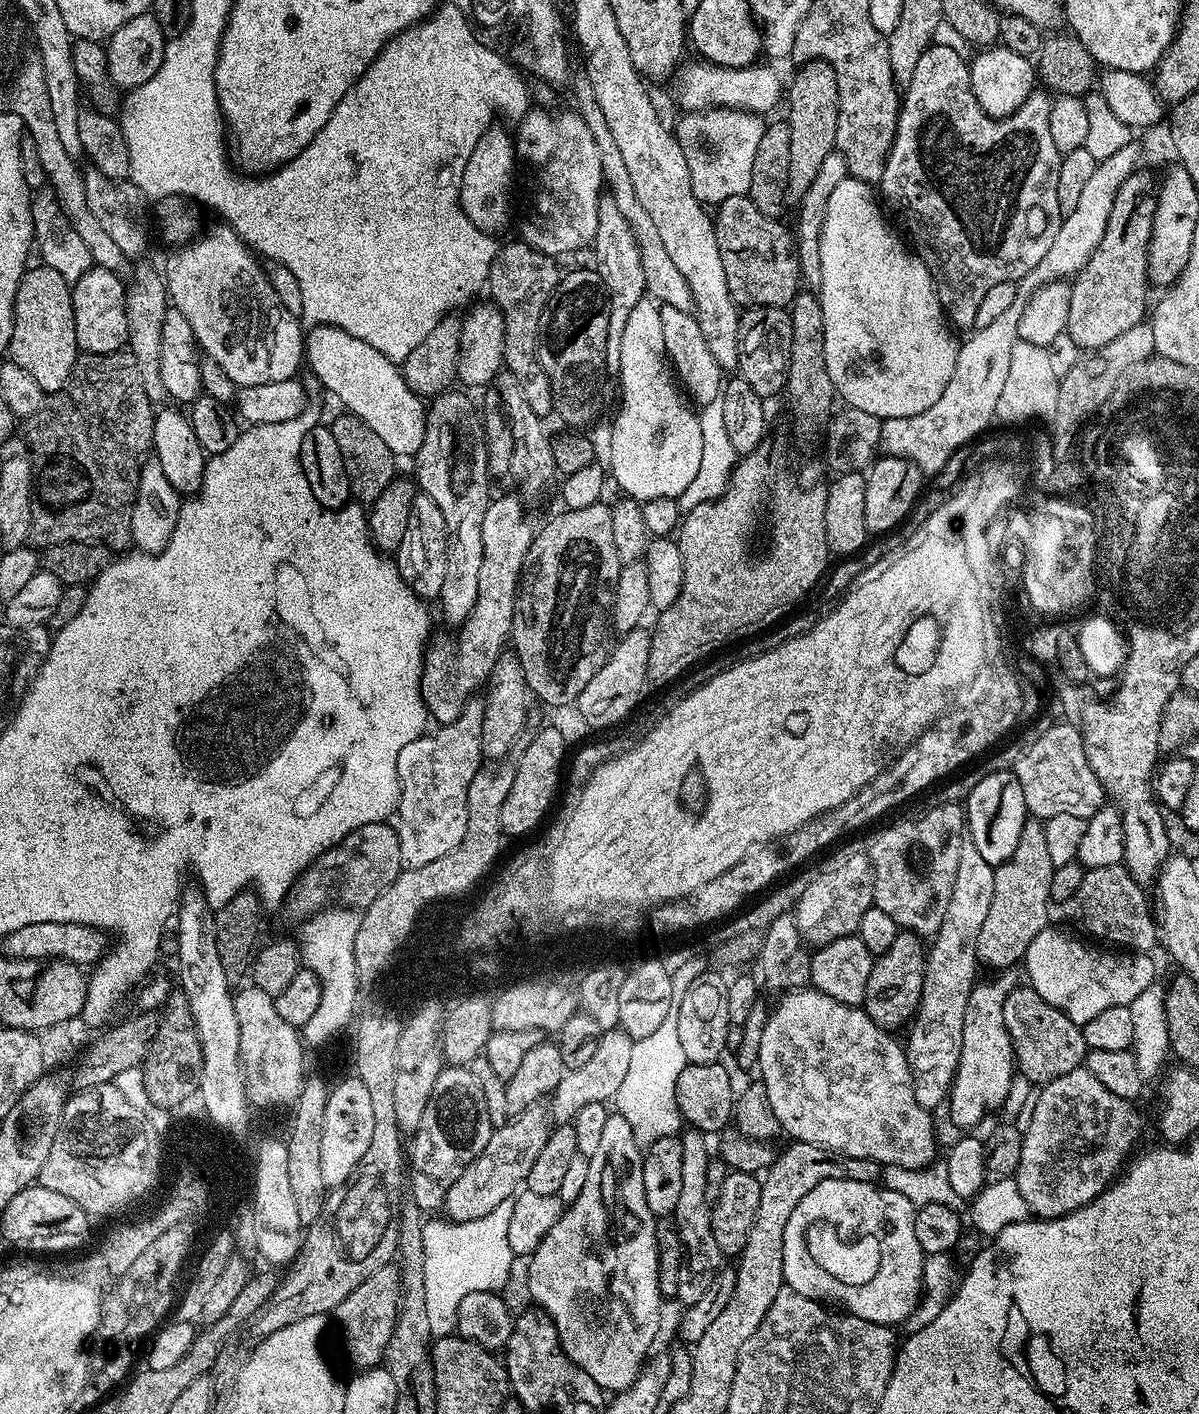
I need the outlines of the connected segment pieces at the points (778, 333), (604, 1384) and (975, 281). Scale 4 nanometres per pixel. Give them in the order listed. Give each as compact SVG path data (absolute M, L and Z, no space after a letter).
M749 307L740 318L739 379L750 382L754 394L761 398L776 396L788 387L790 342L792 341L792 313L787 307Z
M610 1114L606 1118L606 1126L602 1130L598 1151L588 1157L588 1173L586 1174L586 1183L582 1186L582 1194L578 1194L578 1198L565 1207L564 1213L558 1218L558 1222L554 1222L550 1234L546 1234L546 1238L536 1247L527 1261L527 1264L529 1263L528 1292L532 1295L531 1303L543 1308L544 1313L554 1322L560 1335L560 1345L564 1353L575 1364L582 1366L582 1370L586 1370L586 1374L590 1374L590 1378L594 1378L594 1382L598 1382L598 1386L608 1394L622 1392L634 1383L639 1377L650 1349L657 1343L655 1340L656 1335L660 1332L662 1297L660 1294L660 1255L656 1245L656 1221L657 1217L653 1216L650 1206L646 1206L642 1145L634 1138L634 1130L630 1130L630 1122L626 1122L626 1118L622 1118L619 1114Z
M939 42L929 44L922 58L918 58L918 66L914 66L914 74L906 81L905 88L908 89L903 89L902 92L896 137L892 143L892 149L888 151L888 157L884 160L878 192L883 203L885 205L888 203L892 207L893 214L900 219L901 226L908 231L907 239L916 255L920 257L920 261L930 270L932 281L936 284L940 305L944 307L947 323L956 330L959 328L972 330L976 328L978 305L981 304L982 298L986 298L988 291L1002 282L1018 282L1023 276L1030 274L1030 270L1034 270L1034 266L1038 266L1038 262L1046 258L1046 250L1050 250L1050 245L1054 242L1054 234L1058 234L1060 229L1062 213L1058 206L1058 170L1062 153L1054 142L1054 134L1050 134L1050 110L1053 97L1047 91L1033 90L1026 98L1026 102L1022 102L1022 106L1014 110L1014 114L995 120L993 116L986 115L982 106L978 106L974 98L974 90L970 86L969 61L960 57L958 49Z

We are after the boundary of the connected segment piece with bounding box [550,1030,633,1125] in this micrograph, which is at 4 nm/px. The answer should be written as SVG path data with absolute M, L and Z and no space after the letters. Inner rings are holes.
M601 1031L598 1050L594 1050L594 1055L583 1066L567 1069L562 1082L558 1082L550 1097L550 1116L553 1121L556 1119L557 1125L569 1123L578 1114L578 1110L582 1110L582 1106L587 1106L589 1102L608 1102L615 1097L618 1086L622 1086L630 1067L632 1042L625 1032Z

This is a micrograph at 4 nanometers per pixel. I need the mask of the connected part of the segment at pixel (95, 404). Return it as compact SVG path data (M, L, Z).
M131 352L77 355L66 386L60 392L51 393L44 407L27 421L27 451L34 469L34 503L28 538L37 549L75 540L104 544L116 554L133 547L132 507L136 504L142 461L152 447L153 415L154 402L142 386L142 374L138 374L138 362L134 362Z

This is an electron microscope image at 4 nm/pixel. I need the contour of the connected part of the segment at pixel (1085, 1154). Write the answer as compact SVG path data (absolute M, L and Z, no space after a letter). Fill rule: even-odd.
M1083 1066L1062 1074L1062 1078L1054 1078L1037 1092L1040 1093L1032 1104L1032 1117L1022 1128L1022 1158L1014 1179L1018 1190L1022 1190L1022 1198L1026 1198L1029 1213L1041 1220L1053 1220L1086 1206L1117 1179L1140 1136L1140 1112L1133 1101L1110 1094Z

